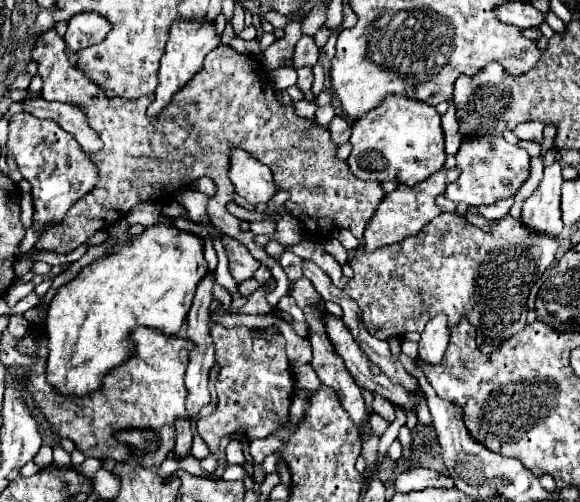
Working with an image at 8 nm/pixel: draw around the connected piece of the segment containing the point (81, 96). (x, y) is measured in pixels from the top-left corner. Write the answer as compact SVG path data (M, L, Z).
M56 27L44 31L34 41L30 59L38 65L38 73L44 81L42 99L68 103L82 109L90 121L90 127L98 131L104 147L102 151L98 151L98 155L90 155L92 163L98 167L98 177L100 177L98 187L94 187L94 191L88 191L82 199L78 199L78 203L74 203L74 207L70 207L70 211L66 213L66 219L60 221L56 227L52 227L52 231L58 235L58 245L54 247L56 253L64 255L72 253L78 245L88 241L100 227L108 227L106 217L112 217L114 223L116 219L124 217L126 211L130 211L134 205L142 201L172 199L178 189L190 185L194 179L202 175L208 175L216 183L218 203L226 205L234 197L234 185L228 179L228 167L230 167L228 153L232 145L240 145L244 151L248 151L250 155L254 155L272 169L276 187L280 191L290 193L289 200L284 204L286 209L304 223L310 235L316 237L332 227L348 227L358 239L362 239L362 231L368 225L378 203L382 201L384 191L376 181L360 181L350 173L348 163L336 157L336 145L330 141L328 129L318 127L314 119L302 119L296 113L292 115L292 105L284 105L276 99L272 81L258 59L240 55L230 45L216 47L206 57L204 69L182 91L178 91L178 95L174 95L172 103L166 107L166 111L162 111L160 121L152 125L146 117L146 109L154 101L154 95L144 95L138 99L108 97L98 85L88 81L82 75L82 71L70 65L64 51L66 45L64 39L58 35Z

